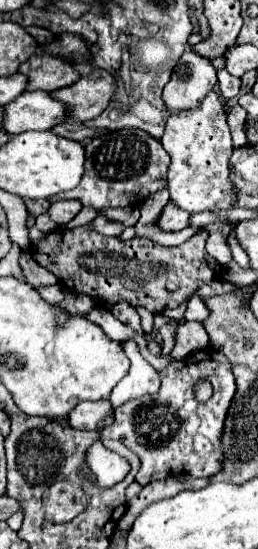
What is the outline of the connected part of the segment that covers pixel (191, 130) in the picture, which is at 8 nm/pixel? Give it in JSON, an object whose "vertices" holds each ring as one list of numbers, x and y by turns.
{"vertices":[[208,92,208,96,196,108,174,112,166,120,166,132,160,138,160,142,164,150,170,154,170,168,166,180,170,202,174,206,188,212,216,212,224,208,234,208,236,194,228,170,228,162,234,148,222,100,216,92]]}

